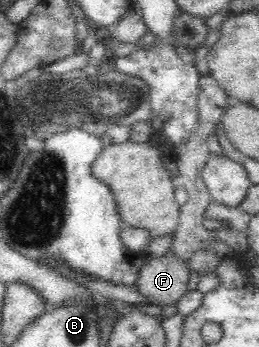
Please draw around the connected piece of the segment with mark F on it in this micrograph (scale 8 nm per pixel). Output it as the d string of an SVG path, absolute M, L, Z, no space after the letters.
M168 252L162 257L146 261L138 272L138 277L134 280L133 287L148 304L156 305L159 308L170 307L170 305L175 306L183 296L183 293L186 293L189 274L185 260L176 259L174 255Z

